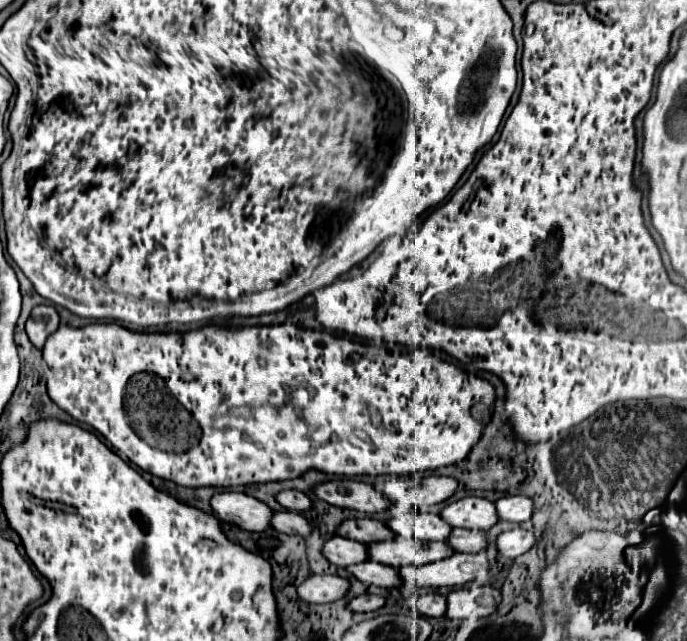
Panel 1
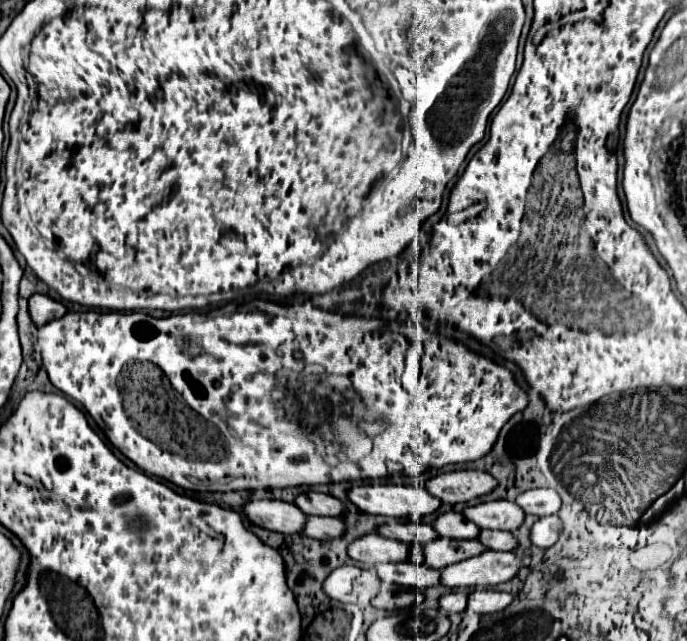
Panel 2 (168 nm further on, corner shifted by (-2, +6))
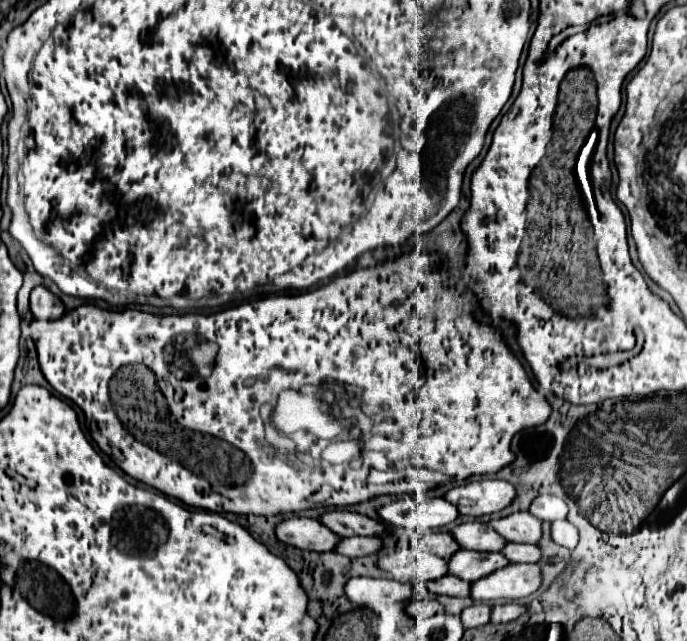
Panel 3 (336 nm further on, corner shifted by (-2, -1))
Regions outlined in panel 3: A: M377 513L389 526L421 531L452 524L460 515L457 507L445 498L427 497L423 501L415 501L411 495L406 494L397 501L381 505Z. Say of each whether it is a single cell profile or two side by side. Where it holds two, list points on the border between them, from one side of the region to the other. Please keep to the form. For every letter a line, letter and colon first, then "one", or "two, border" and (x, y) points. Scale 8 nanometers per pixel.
A: one

